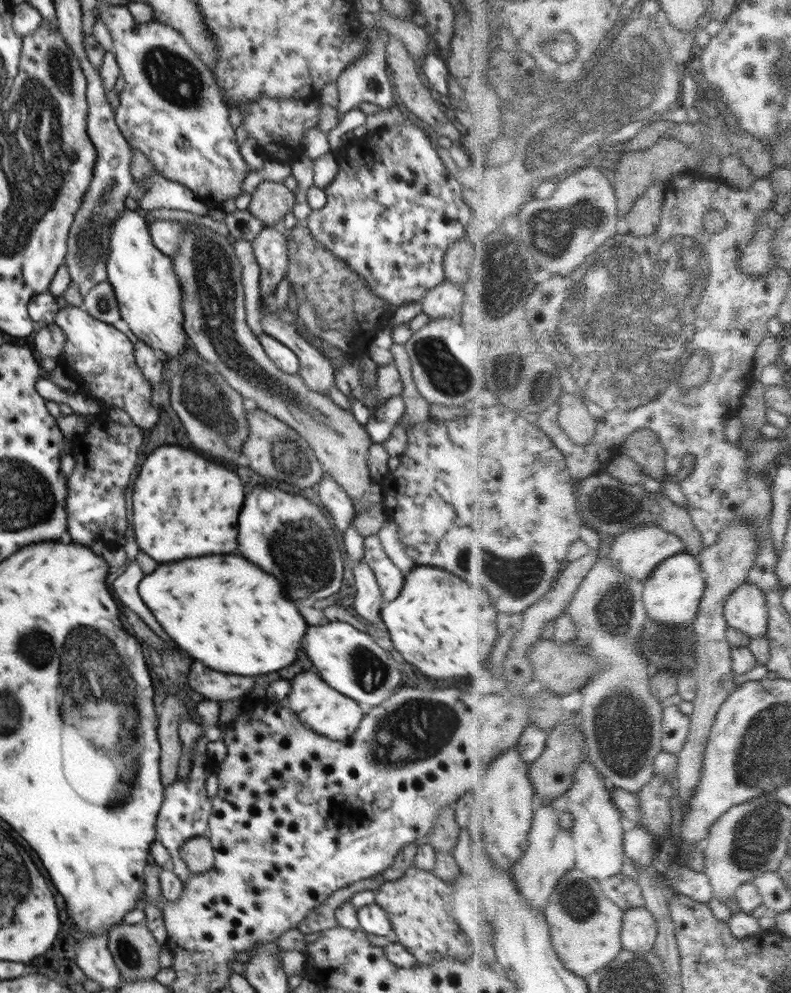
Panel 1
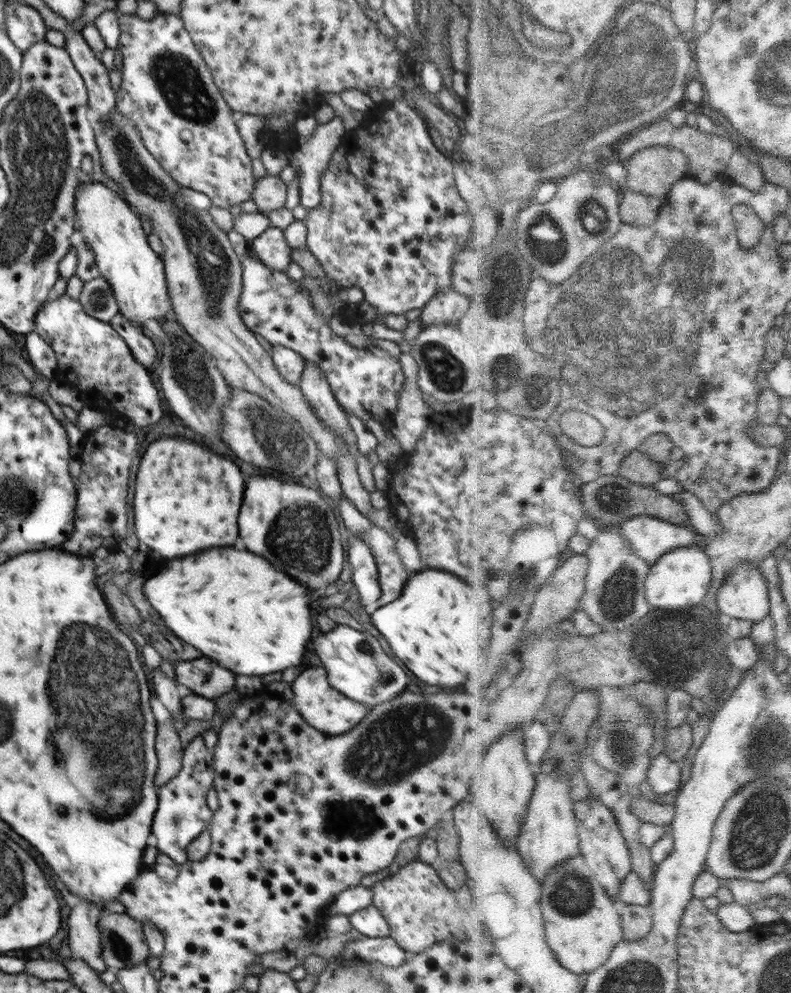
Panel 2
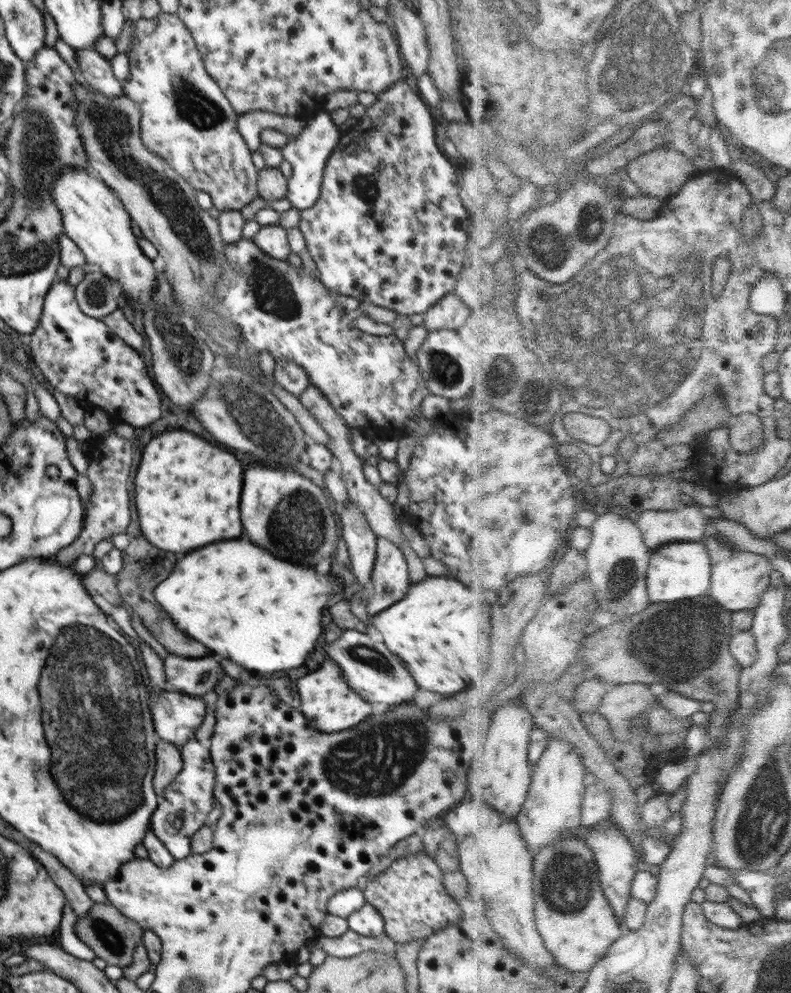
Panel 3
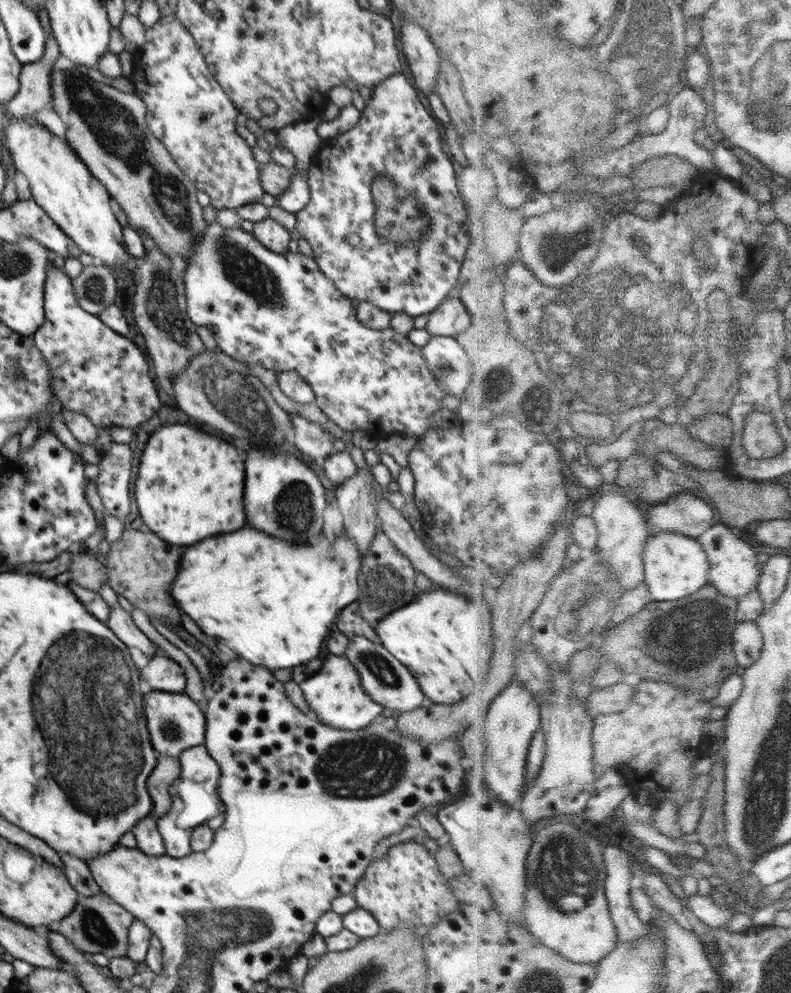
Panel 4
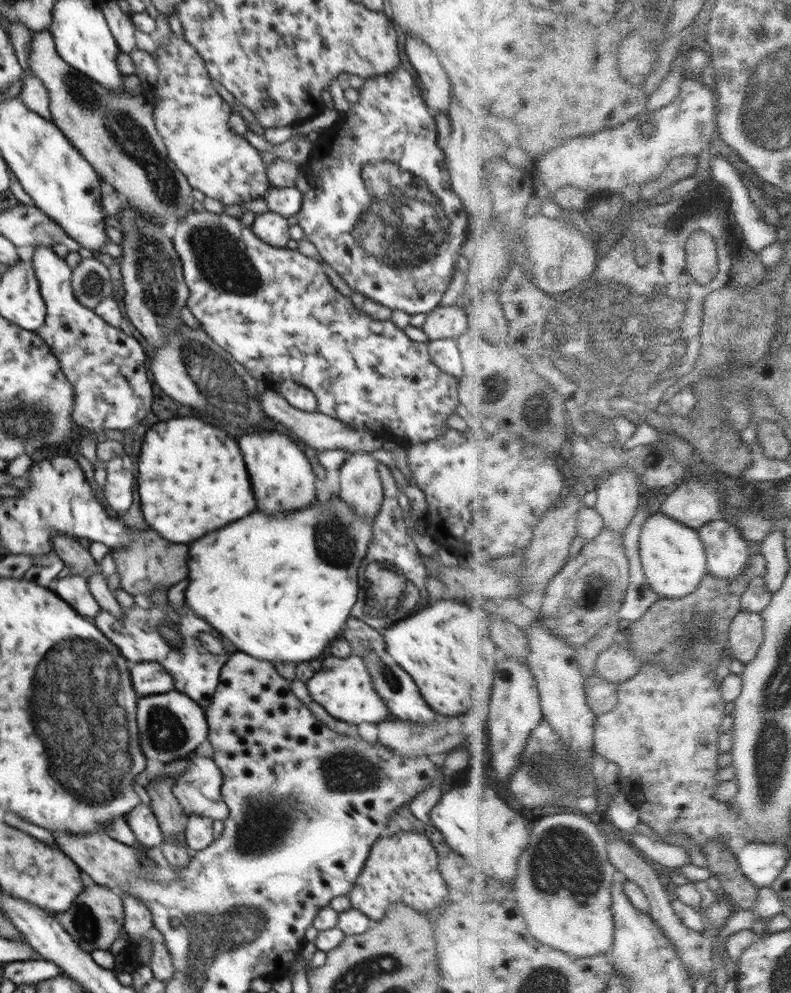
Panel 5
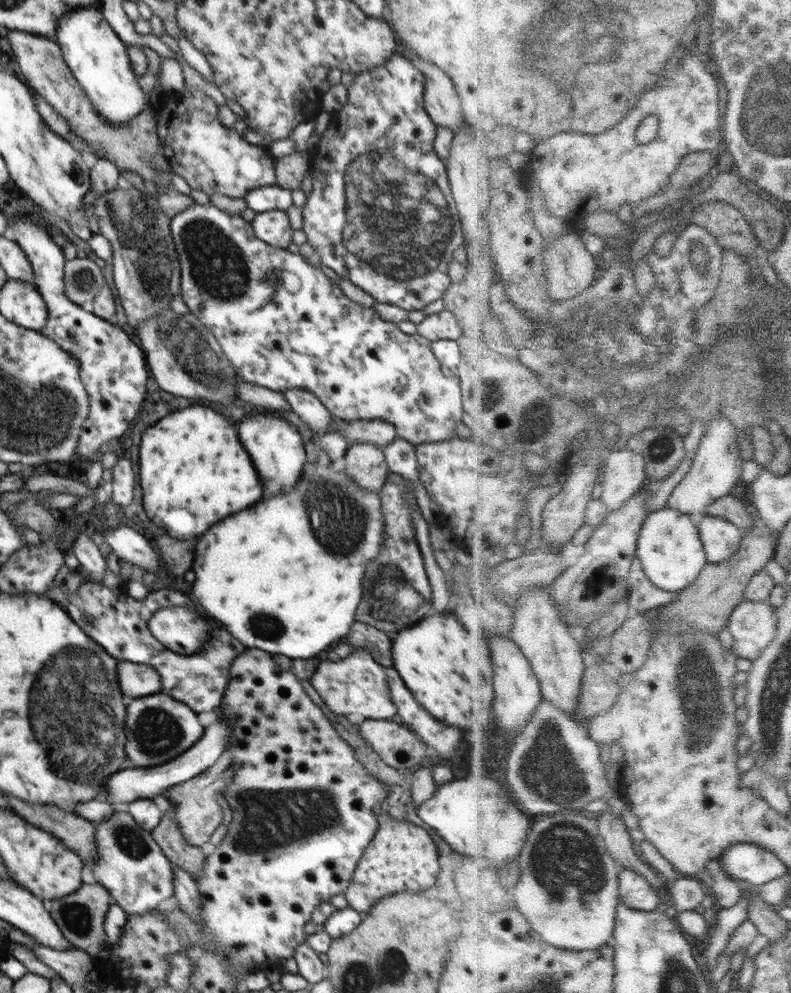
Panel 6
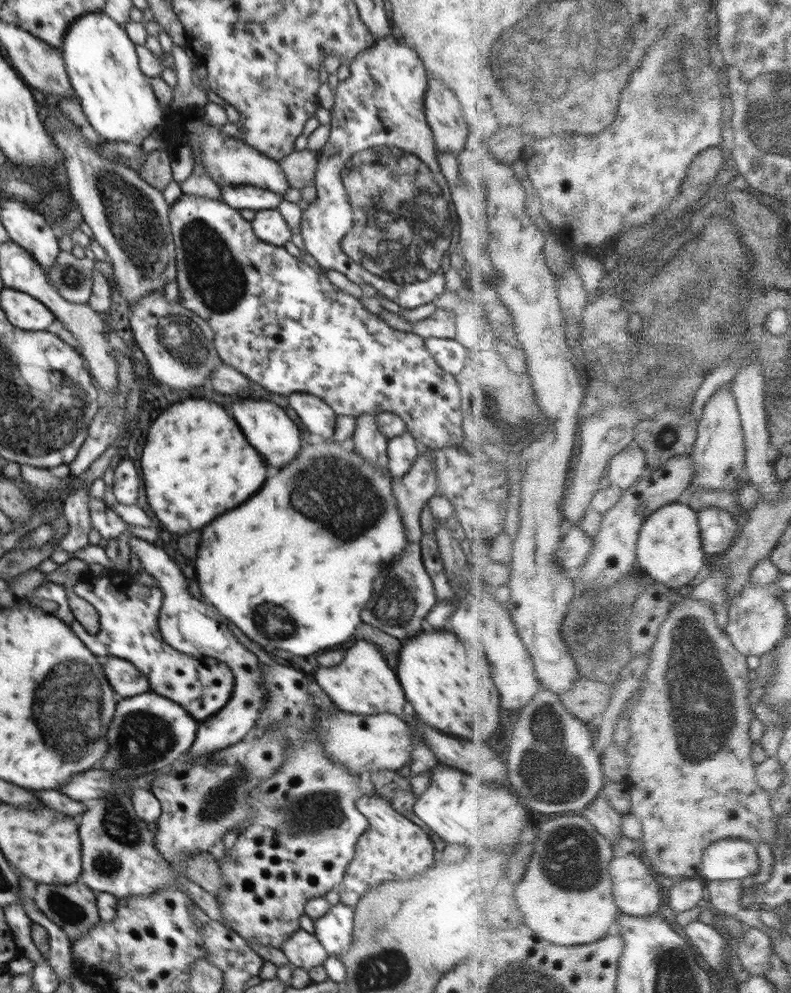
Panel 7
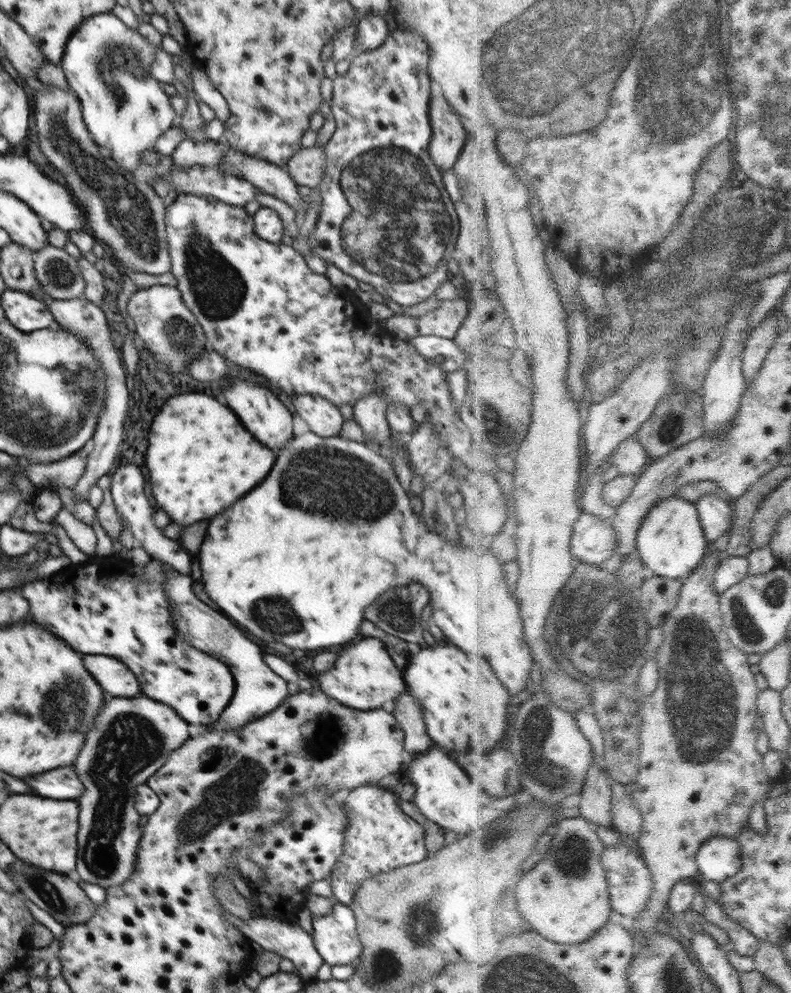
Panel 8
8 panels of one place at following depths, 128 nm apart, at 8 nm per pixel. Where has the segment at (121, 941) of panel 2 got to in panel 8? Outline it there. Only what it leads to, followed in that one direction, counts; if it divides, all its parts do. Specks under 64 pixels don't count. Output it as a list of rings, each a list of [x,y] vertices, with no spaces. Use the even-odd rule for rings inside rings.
[[[15,857],[14,861],[10,863],[10,871],[7,874],[27,900],[30,900],[30,902],[38,906],[41,910],[48,912],[64,928],[85,924],[94,915],[95,905],[91,902],[91,898],[77,884],[76,878],[73,875],[48,871],[22,861],[18,857]]]

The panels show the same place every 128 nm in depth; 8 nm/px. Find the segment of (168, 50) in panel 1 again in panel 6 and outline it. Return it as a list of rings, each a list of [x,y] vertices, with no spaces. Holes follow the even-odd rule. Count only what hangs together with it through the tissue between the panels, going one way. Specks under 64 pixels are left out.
[[[184,86],[180,96],[164,104],[157,114],[157,136],[164,156],[174,173],[186,180],[190,188],[240,198],[259,186],[276,185],[274,158],[265,148],[247,142],[233,127],[220,122],[220,106],[196,88]]]

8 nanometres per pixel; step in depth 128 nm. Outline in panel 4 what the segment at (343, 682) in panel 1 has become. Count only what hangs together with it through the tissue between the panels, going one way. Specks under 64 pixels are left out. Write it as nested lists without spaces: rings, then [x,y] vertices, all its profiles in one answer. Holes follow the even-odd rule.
[[[354,636],[349,639],[349,642],[346,656],[352,658],[352,664],[356,666],[356,671],[360,674],[360,684],[364,691],[374,699],[374,702],[390,710],[400,710],[396,714],[420,708],[422,705],[420,702],[424,702],[424,694],[420,694],[420,686],[416,678],[392,654],[388,654],[382,644],[374,644],[372,640],[362,638],[362,636]]]

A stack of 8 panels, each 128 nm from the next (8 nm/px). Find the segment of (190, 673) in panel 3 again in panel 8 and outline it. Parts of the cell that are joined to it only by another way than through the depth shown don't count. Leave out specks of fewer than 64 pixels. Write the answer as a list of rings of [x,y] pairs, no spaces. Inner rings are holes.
[[[85,654],[82,662],[92,678],[112,696],[134,697],[141,694],[135,675],[120,660],[104,654]]]

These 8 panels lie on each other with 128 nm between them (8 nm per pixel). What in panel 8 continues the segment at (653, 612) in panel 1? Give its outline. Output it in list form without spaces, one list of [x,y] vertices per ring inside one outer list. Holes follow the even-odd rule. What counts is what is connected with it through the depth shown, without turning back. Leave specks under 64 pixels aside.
[[[674,496],[658,503],[644,519],[636,548],[641,552],[646,566],[653,569],[655,574],[687,581],[704,561],[708,546],[710,541],[697,504]]]

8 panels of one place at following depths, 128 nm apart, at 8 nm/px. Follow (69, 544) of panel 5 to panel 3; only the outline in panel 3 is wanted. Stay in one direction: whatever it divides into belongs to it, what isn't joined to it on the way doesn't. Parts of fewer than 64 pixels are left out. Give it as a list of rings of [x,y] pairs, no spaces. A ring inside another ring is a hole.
[[[100,565],[82,575],[82,584],[93,598],[102,597],[114,606],[123,606],[124,600],[118,592],[116,576],[104,571]]]

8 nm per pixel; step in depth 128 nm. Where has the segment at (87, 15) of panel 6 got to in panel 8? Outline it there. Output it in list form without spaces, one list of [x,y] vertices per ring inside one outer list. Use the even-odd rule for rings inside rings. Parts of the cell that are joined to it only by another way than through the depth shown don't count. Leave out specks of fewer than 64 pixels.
[[[107,12],[92,15],[80,23],[68,39],[60,63],[70,89],[80,99],[83,120],[94,142],[102,149],[106,148],[110,158],[127,172],[142,164],[144,150],[153,150],[156,140],[172,128],[177,118],[170,96],[164,93],[160,81],[150,76],[155,53],[159,49],[142,37],[138,30],[130,29],[114,13]]]

